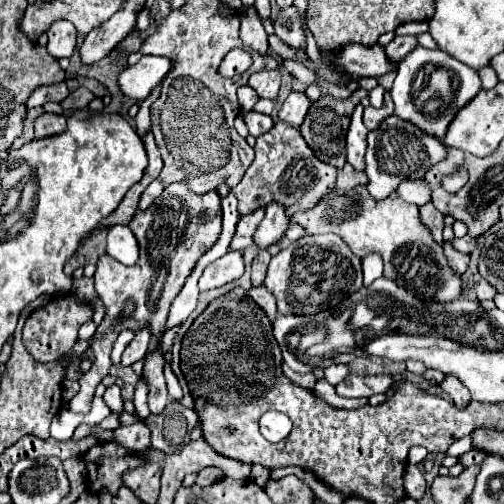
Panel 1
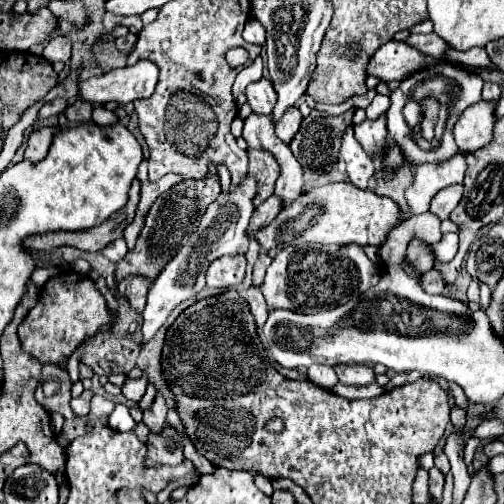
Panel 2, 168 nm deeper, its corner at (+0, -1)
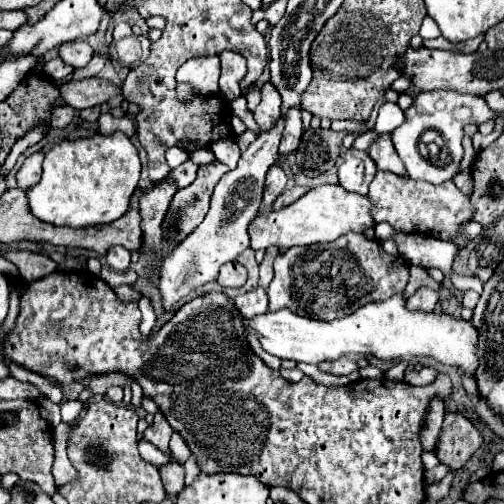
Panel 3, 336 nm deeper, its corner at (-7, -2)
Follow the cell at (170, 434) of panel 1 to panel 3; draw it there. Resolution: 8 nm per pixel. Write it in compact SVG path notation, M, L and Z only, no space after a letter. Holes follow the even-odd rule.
M170 461L168 465L160 467L160 475L162 475L162 483L166 489L166 495L178 495L184 489L184 467L176 461Z

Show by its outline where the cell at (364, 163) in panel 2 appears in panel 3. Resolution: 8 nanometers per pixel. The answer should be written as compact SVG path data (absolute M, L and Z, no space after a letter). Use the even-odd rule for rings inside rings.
M346 151L342 155L342 165L338 167L338 185L346 191L366 195L368 185L374 177L374 163L364 151Z

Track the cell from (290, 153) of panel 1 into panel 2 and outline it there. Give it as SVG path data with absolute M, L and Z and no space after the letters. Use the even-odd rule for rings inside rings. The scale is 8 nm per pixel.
M247 150L247 154L249 154L249 174L255 174L255 182L257 182L257 194L253 198L253 206L259 206L263 200L267 200L273 194L281 168L271 152Z

